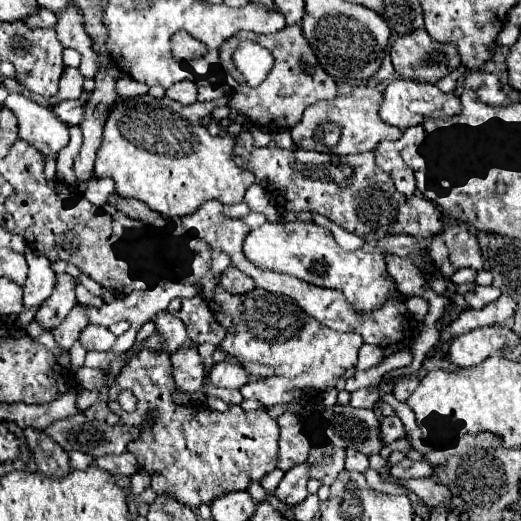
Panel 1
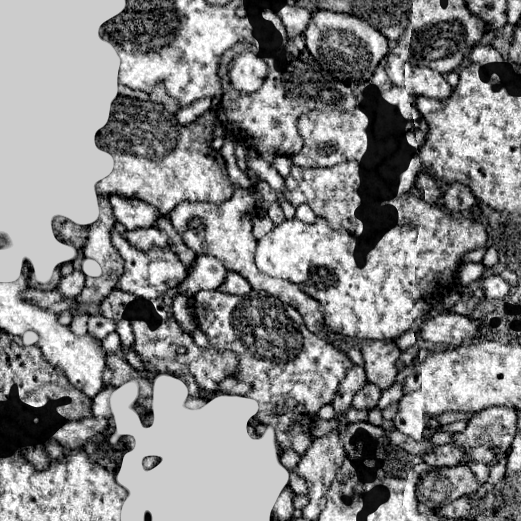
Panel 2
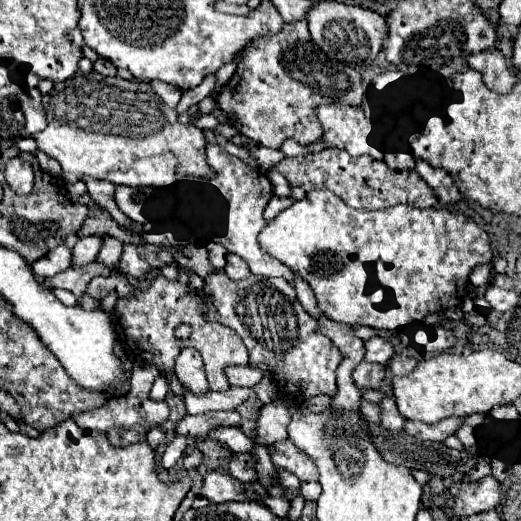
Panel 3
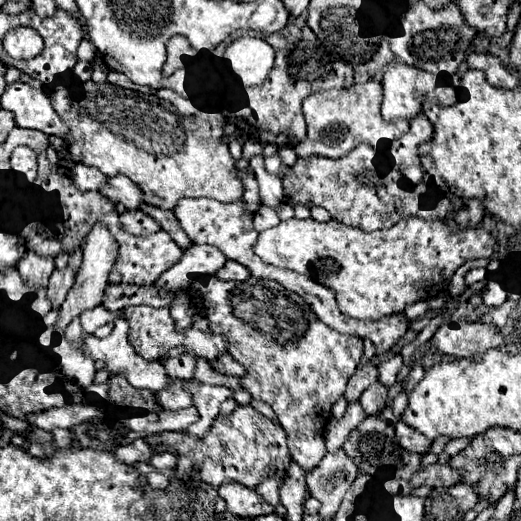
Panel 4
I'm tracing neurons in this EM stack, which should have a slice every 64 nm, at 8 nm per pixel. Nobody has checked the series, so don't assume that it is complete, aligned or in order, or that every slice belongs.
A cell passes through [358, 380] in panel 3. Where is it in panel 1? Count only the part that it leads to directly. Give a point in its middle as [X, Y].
[361, 398]

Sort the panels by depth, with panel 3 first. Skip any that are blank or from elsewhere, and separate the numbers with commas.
3, 2, 4, 1

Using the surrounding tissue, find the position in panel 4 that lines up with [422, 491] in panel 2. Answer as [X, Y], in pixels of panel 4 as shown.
[430, 515]

